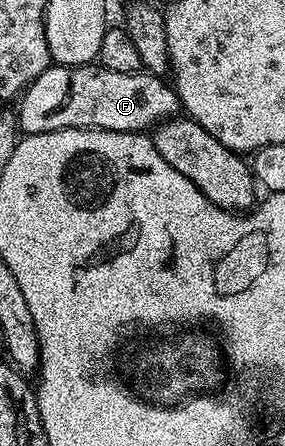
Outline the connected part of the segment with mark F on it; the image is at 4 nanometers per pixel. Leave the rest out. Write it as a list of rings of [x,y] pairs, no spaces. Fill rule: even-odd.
[[[51,65],[25,88],[20,103],[19,127],[25,135],[62,131],[68,127],[145,133],[182,110],[181,98],[162,76],[115,73],[100,65]]]

